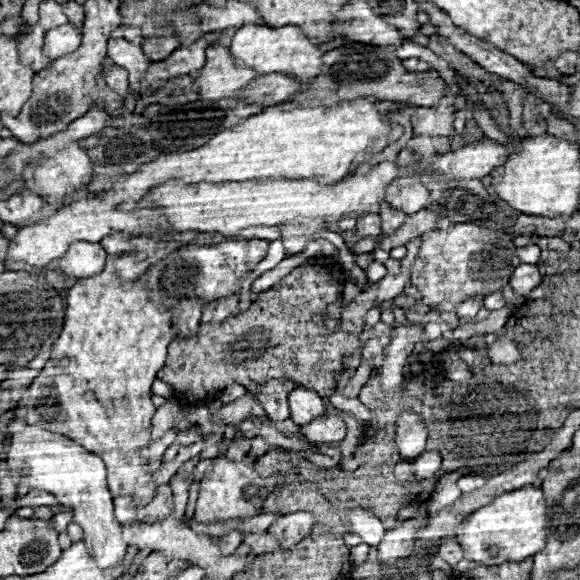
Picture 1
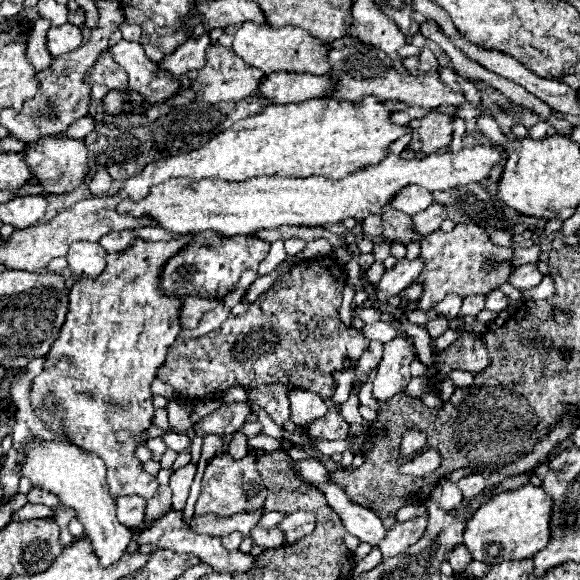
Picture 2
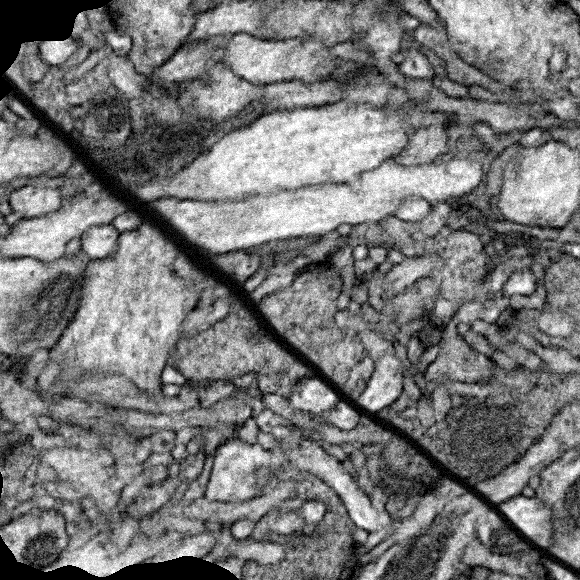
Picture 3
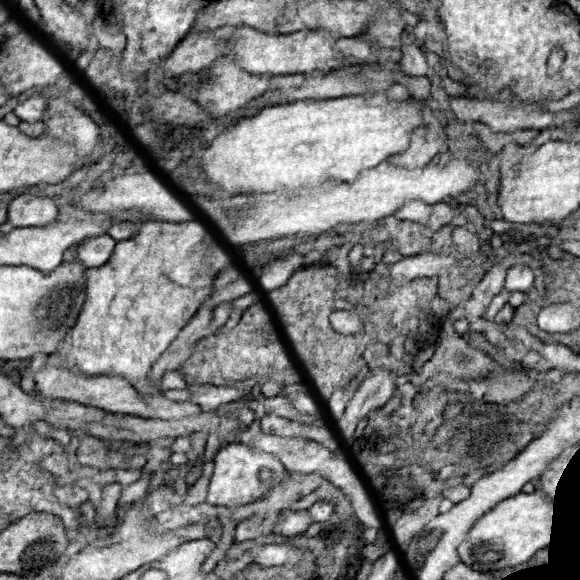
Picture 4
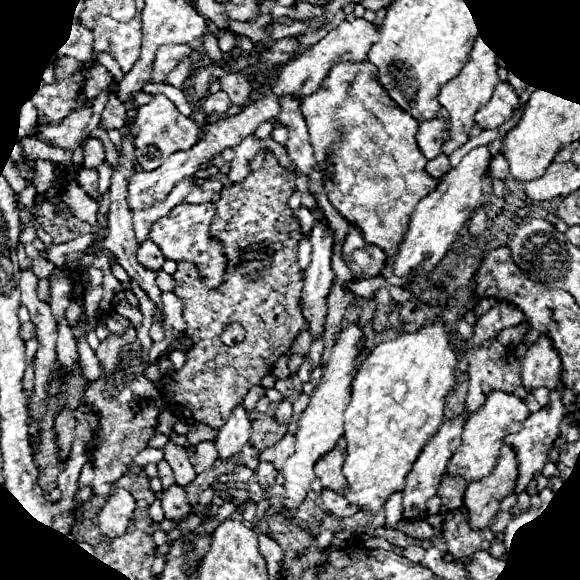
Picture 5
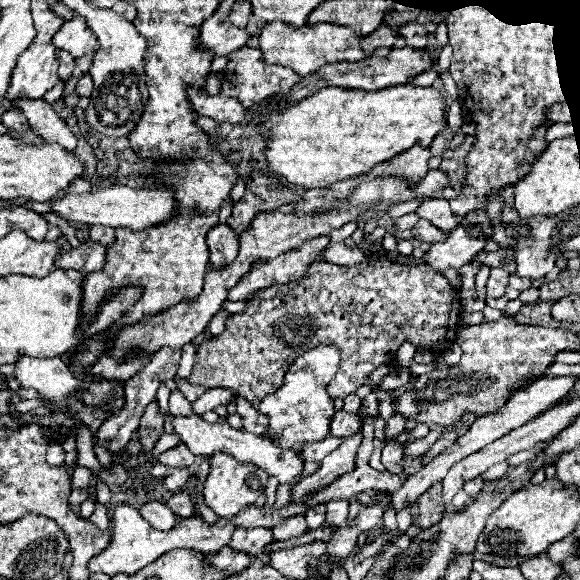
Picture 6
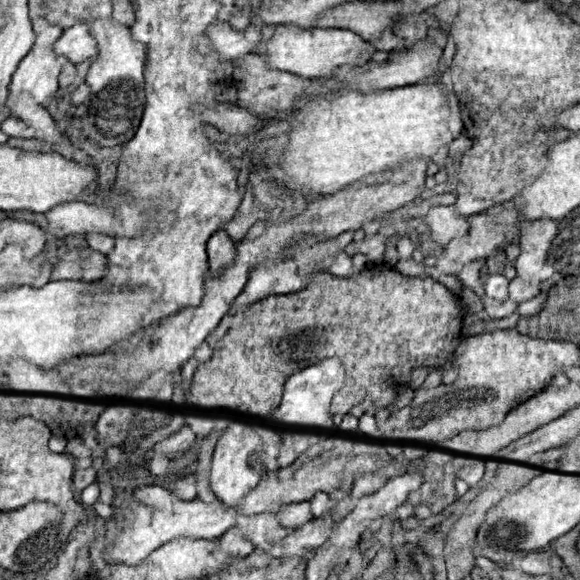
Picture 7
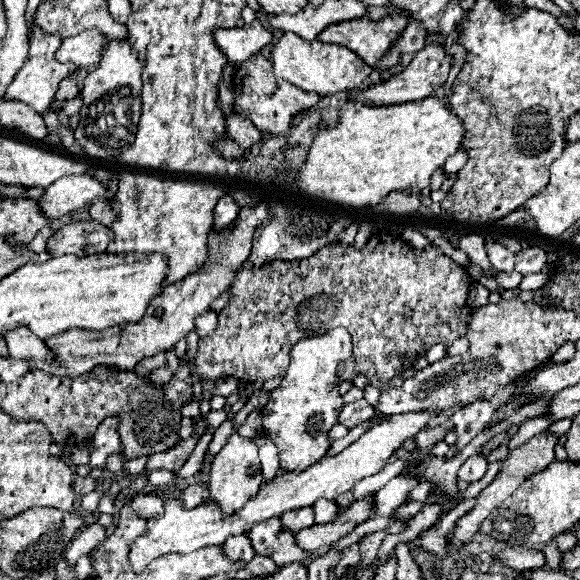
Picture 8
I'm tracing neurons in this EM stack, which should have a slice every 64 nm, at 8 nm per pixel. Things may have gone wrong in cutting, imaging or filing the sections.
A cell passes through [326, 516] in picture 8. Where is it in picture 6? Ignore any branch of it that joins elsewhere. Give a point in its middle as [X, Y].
[315, 516]

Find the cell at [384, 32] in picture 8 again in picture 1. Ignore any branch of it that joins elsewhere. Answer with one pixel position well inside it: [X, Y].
[315, 14]

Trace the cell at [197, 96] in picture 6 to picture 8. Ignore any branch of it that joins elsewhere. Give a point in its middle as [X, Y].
[245, 132]

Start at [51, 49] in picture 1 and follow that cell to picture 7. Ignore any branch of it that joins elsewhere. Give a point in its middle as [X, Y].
[79, 43]

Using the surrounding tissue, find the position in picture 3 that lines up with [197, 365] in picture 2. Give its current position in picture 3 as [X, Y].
[208, 351]

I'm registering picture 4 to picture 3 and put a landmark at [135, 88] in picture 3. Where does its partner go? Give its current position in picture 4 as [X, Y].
[131, 85]

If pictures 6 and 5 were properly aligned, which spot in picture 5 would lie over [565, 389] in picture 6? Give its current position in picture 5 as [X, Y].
[54, 463]

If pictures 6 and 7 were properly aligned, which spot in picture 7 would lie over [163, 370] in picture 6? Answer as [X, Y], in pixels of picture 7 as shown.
[161, 388]

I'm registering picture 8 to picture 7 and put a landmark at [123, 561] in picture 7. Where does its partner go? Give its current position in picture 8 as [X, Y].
[123, 568]

